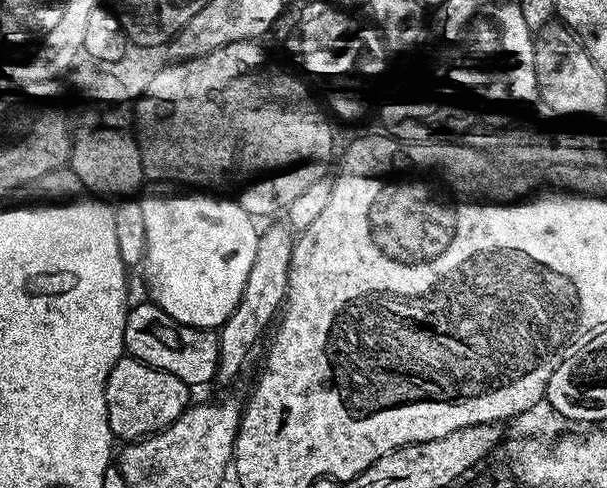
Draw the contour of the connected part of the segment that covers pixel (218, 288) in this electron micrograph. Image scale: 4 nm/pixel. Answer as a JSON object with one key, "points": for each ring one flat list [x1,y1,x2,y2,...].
{"points":[[199,192,187,193,191,194,151,194,148,198,144,197,142,199,143,207,141,212,145,216,145,256,141,263,141,271,143,270,143,278,147,281,147,290,151,293,148,294,150,301,161,307,169,316,173,316,173,320,177,320,186,326,196,326,202,330,215,330,229,320,241,300,245,282,253,265,253,256,257,256,257,240,259,239,260,231,258,229,255,230,256,219,253,215,245,212,245,208,241,208,241,204,237,204,230,197,216,196,211,192,206,192,207,194,195,194]]}

